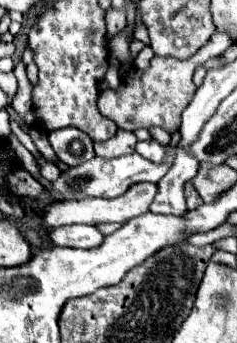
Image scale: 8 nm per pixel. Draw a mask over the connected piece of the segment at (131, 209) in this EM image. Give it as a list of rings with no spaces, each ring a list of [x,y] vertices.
[[[135,183],[131,185],[123,195],[115,199],[83,199],[83,201],[71,201],[71,203],[51,203],[43,211],[43,225],[47,227],[59,227],[59,225],[73,225],[73,223],[127,223],[129,219],[147,213],[151,199],[155,199],[157,185],[155,183]]]

